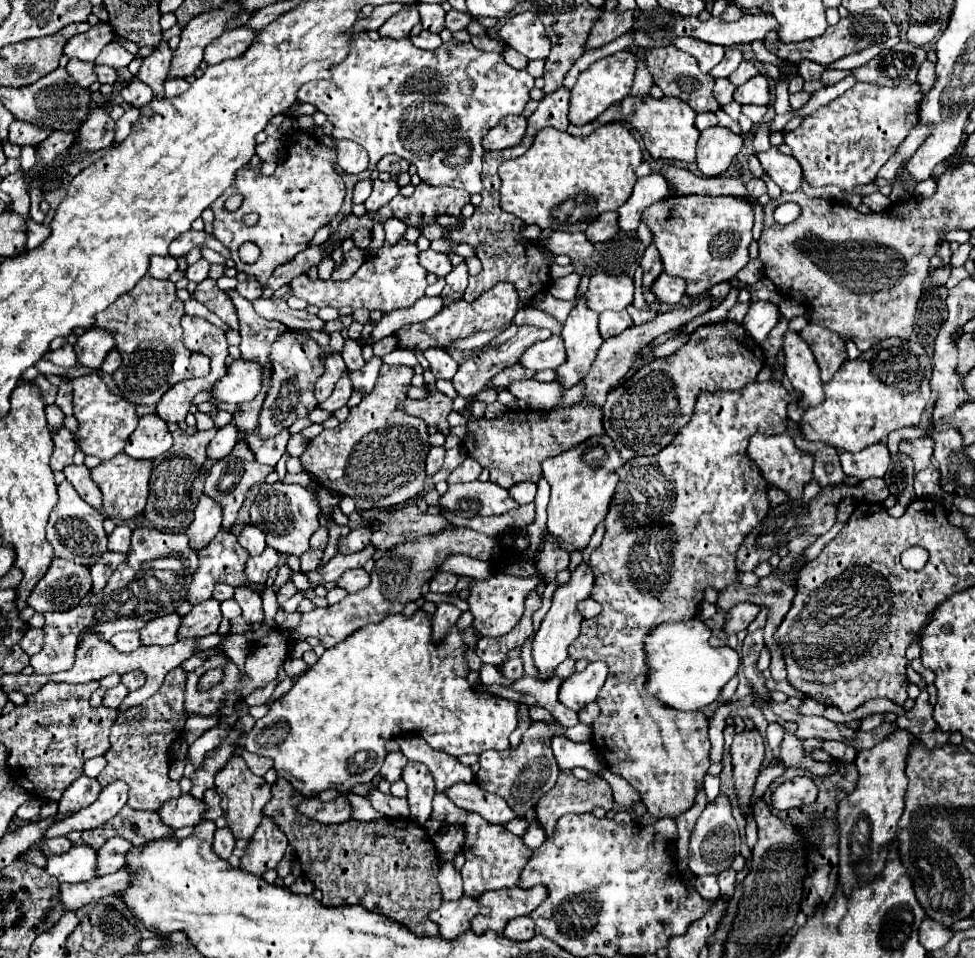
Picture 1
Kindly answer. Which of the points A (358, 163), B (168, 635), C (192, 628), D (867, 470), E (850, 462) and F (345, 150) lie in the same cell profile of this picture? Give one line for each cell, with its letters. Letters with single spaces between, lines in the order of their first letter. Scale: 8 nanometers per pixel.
A F
B
C
D E

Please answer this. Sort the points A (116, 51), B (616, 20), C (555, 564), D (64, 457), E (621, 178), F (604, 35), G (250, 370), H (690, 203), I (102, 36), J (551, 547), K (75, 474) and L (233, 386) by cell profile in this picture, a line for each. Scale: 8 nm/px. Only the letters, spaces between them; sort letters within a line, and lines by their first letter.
A
B F
C J
D
E
G L
H
I
K

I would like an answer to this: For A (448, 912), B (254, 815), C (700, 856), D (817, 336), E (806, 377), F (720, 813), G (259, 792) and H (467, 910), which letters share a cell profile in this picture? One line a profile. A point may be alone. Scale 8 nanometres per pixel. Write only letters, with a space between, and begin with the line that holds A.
A H
B G
C F
D
E

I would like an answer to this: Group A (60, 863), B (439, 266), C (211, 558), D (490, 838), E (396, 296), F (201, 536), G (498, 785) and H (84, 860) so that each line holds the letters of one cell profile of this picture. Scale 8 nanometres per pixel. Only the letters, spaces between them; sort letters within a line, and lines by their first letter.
A H
B
C
D
E
F
G

